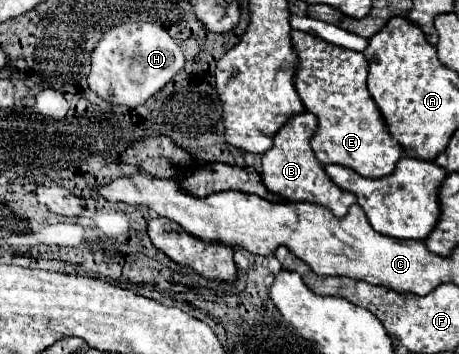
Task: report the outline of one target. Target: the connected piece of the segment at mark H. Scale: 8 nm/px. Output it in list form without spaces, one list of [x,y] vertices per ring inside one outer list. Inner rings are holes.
[[[127,22],[105,32],[93,48],[87,84],[107,102],[137,108],[161,90],[179,70],[183,70],[183,66],[183,52],[161,26],[151,22]]]

